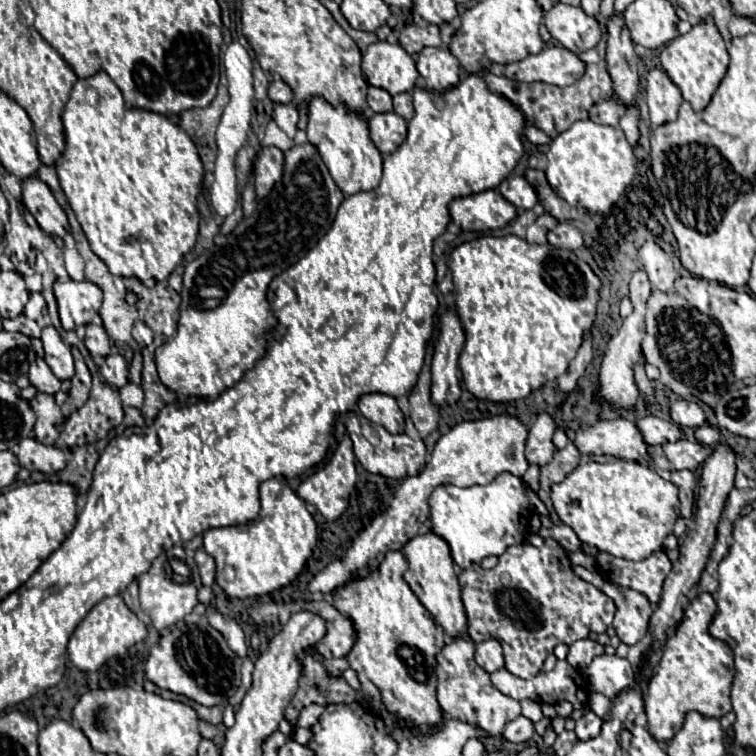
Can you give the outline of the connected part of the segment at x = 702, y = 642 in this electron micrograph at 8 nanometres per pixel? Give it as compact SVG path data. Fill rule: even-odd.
M697 594L697 598L693 598L689 608L685 610L685 616L675 634L667 640L665 652L653 670L643 700L647 712L647 728L659 742L667 742L679 732L689 710L697 710L713 718L721 718L731 710L729 692L735 676L733 652L727 642L717 640L709 634L709 624L715 610L717 604L711 594Z

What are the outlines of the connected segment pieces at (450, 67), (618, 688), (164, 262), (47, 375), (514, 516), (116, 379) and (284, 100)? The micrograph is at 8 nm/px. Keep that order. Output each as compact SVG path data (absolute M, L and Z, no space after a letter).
M423 48L417 58L417 70L425 86L445 92L459 82L459 60L447 48Z
M601 654L601 656L595 656L591 666L587 668L587 678L589 678L589 688L593 692L613 698L625 688L633 686L635 670L627 658Z
M105 72L77 80L63 112L63 126L67 146L57 162L57 176L91 250L115 276L137 278L147 288L167 280L181 264L183 256L195 246L199 234L197 196L201 192L205 172L197 148L187 132L167 116L137 108L127 110L121 90Z
M37 358L29 368L29 382L37 388L37 392L43 394L55 394L61 390L61 382L51 374L51 368L45 364L45 360Z
M509 472L499 474L485 486L459 488L441 484L429 496L431 532L449 544L451 558L461 570L471 562L481 562L485 556L501 556L507 546L523 544L529 532L529 512L531 506L523 490L523 480Z
M113 352L105 358L105 364L101 366L101 376L105 378L105 382L109 386L115 386L115 388L123 388L129 378L127 378L127 362L121 354Z
M277 76L277 78L273 78L273 82L271 82L271 86L269 86L269 98L271 98L273 102L279 102L279 104L289 104L289 102L293 100L293 92L291 92L291 88Z

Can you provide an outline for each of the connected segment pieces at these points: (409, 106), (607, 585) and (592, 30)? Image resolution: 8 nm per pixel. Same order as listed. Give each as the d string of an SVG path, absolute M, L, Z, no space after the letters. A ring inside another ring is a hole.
M403 92L403 94L395 94L393 96L393 110L403 116L405 120L411 120L413 118L413 102L411 102L411 94L409 92Z
M573 566L573 571L577 576L591 582L599 590L603 590L609 598L615 600L617 612L615 612L613 628L623 644L633 646L641 638L647 636L647 624L649 624L653 610L651 610L651 604L647 602L647 598L643 598L643 594L639 594L631 588L615 586L613 582L605 580L598 571L597 573L589 571L582 566Z
M555 4L545 12L545 26L561 48L573 52L591 50L601 40L601 28L595 18L583 14L581 8L569 4Z

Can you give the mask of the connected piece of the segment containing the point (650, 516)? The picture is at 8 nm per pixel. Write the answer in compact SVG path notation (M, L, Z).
M613 460L613 462L581 462L563 482L551 486L551 502L563 524L575 530L583 544L595 546L611 556L625 560L643 560L649 558L655 550L661 550L667 534L673 532L673 524L679 516L679 498L675 484L663 480L653 468L633 462L633 460Z

